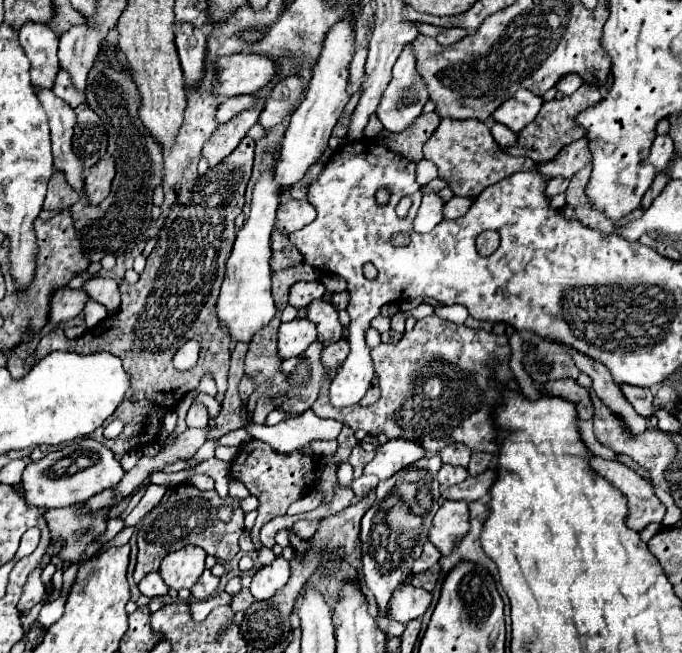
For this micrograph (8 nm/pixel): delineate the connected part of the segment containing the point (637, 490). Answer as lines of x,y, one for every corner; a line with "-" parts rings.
601,457
591,459
591,467
609,479
619,491
627,495
629,503
629,517
627,525
631,529
641,531
649,523
661,523
665,517
665,505
659,501
659,497
653,491
653,483
649,483
645,477
641,477
637,471
625,467
623,463
605,461

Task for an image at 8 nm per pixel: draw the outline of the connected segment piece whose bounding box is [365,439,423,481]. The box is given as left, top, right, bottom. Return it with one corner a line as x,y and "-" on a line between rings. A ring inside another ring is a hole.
391,439
381,445
375,453
375,459
365,467
365,475
375,475
379,481
389,479
403,467
419,461
423,457
423,447
417,443
407,443
403,439

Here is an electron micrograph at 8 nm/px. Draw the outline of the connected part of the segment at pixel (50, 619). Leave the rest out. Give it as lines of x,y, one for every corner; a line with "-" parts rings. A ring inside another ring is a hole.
57,597
55,601
47,601
41,611
37,621
47,629
49,625
53,625
61,615
63,615
63,605
65,605
65,597

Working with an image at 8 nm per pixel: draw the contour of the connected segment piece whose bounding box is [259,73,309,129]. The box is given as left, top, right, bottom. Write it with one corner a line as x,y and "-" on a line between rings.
297,73
279,81
265,99
265,107
261,111
259,123
265,129
279,125
299,105
299,101
303,99
303,95
307,91
307,85
309,83

